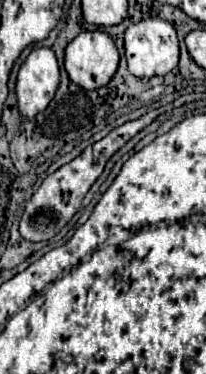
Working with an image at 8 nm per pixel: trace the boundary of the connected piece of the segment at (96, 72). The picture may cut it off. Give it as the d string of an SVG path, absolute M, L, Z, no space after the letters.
M84 31L66 47L64 67L82 89L100 89L114 77L118 61L118 49L108 33Z

